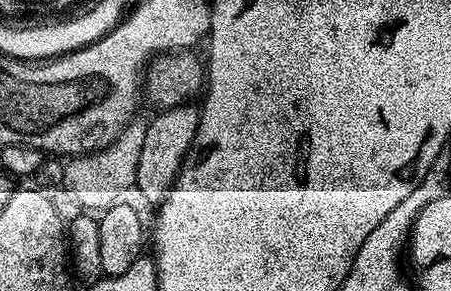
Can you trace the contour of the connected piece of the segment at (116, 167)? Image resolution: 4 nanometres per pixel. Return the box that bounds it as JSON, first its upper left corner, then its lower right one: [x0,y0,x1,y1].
[62,121,146,213]

